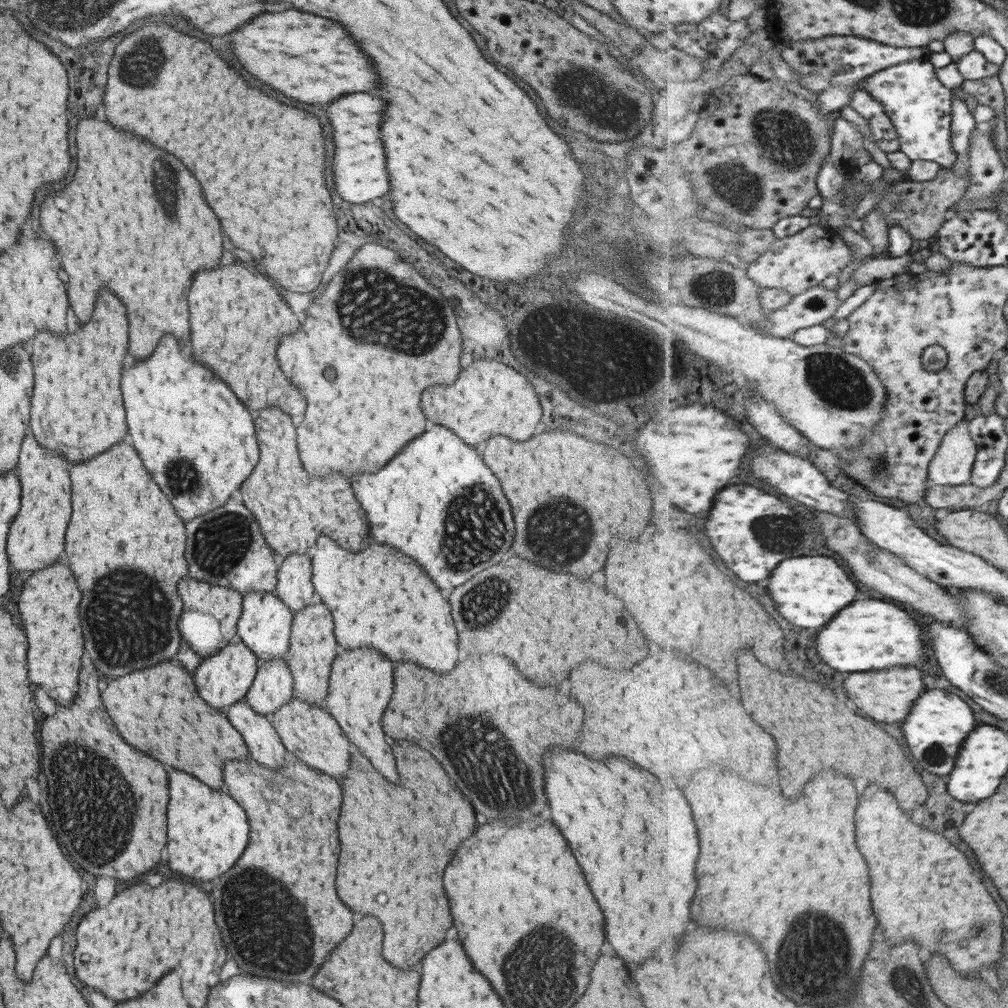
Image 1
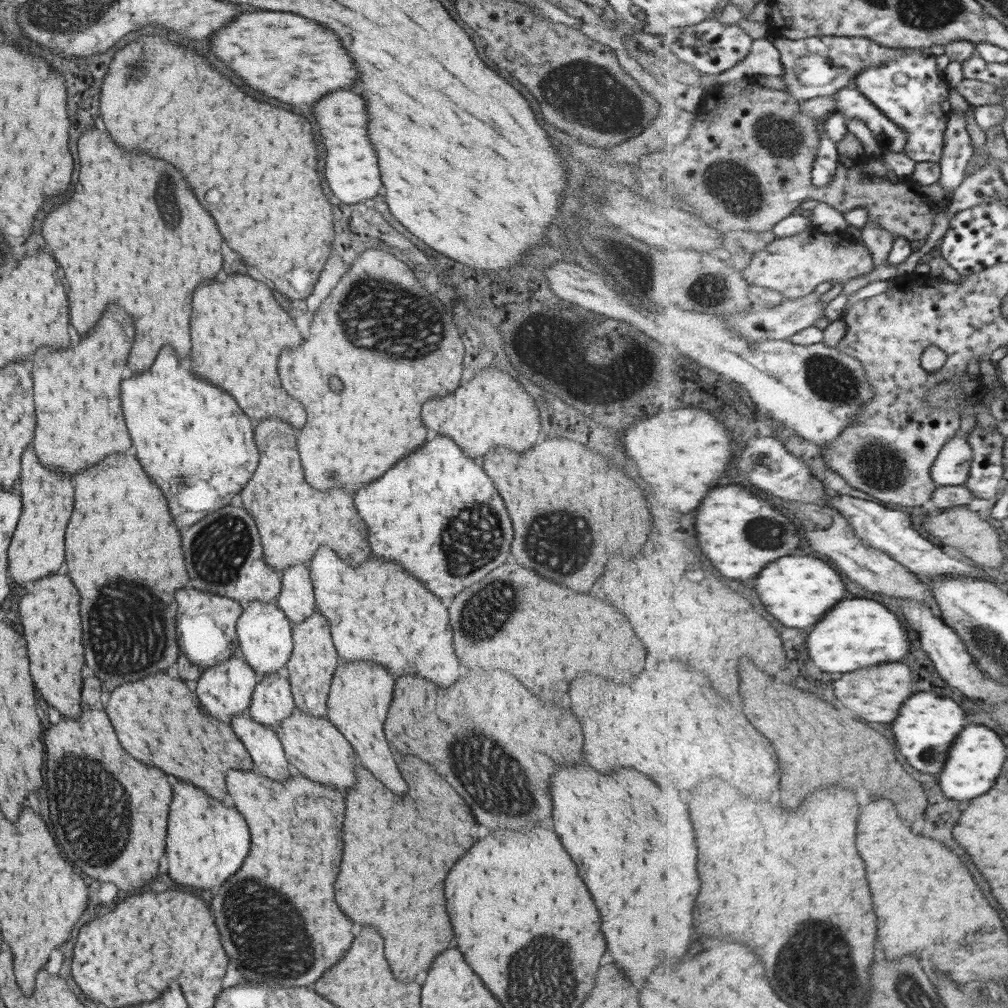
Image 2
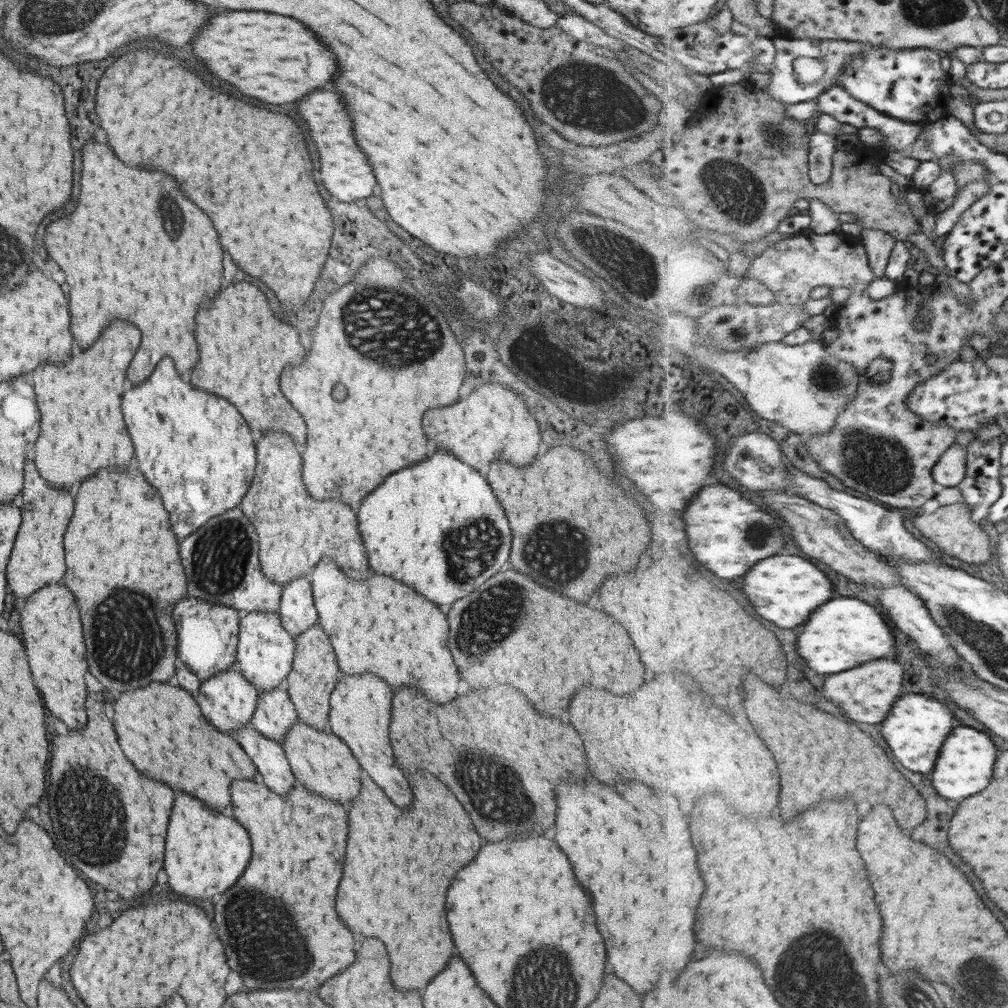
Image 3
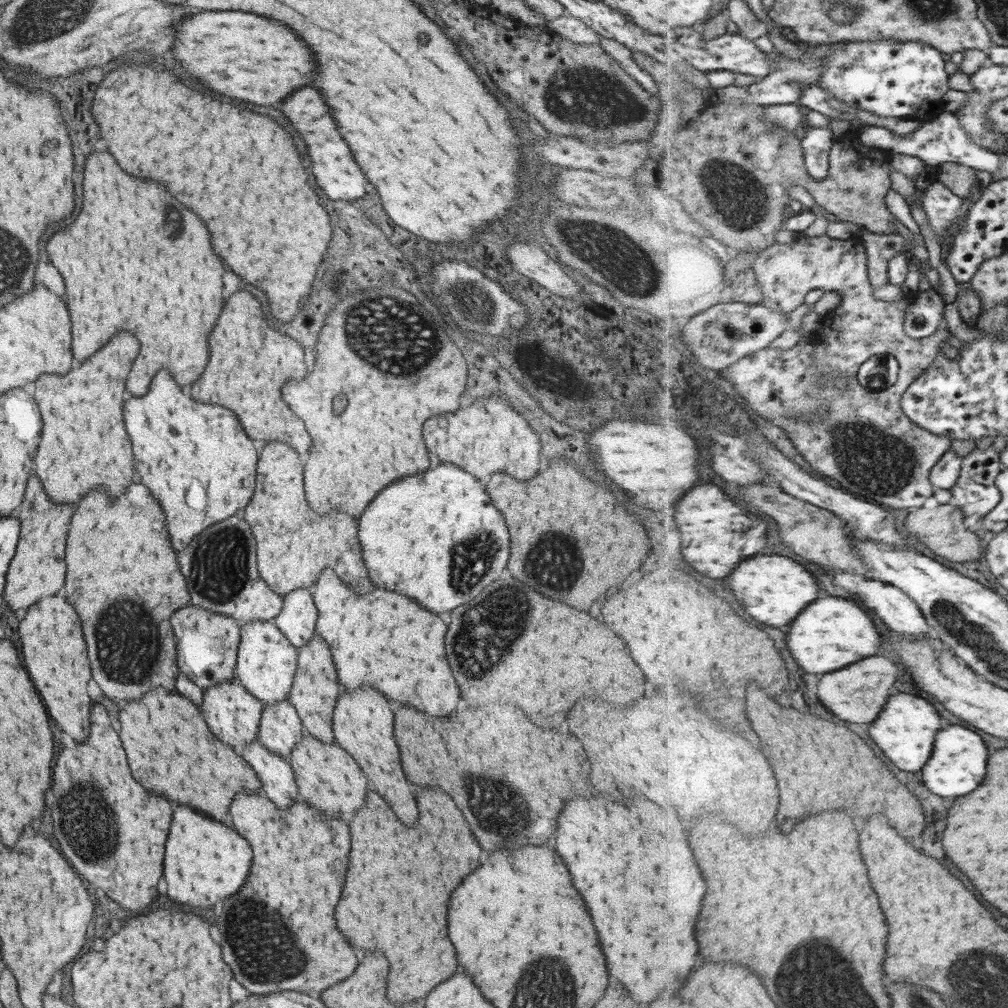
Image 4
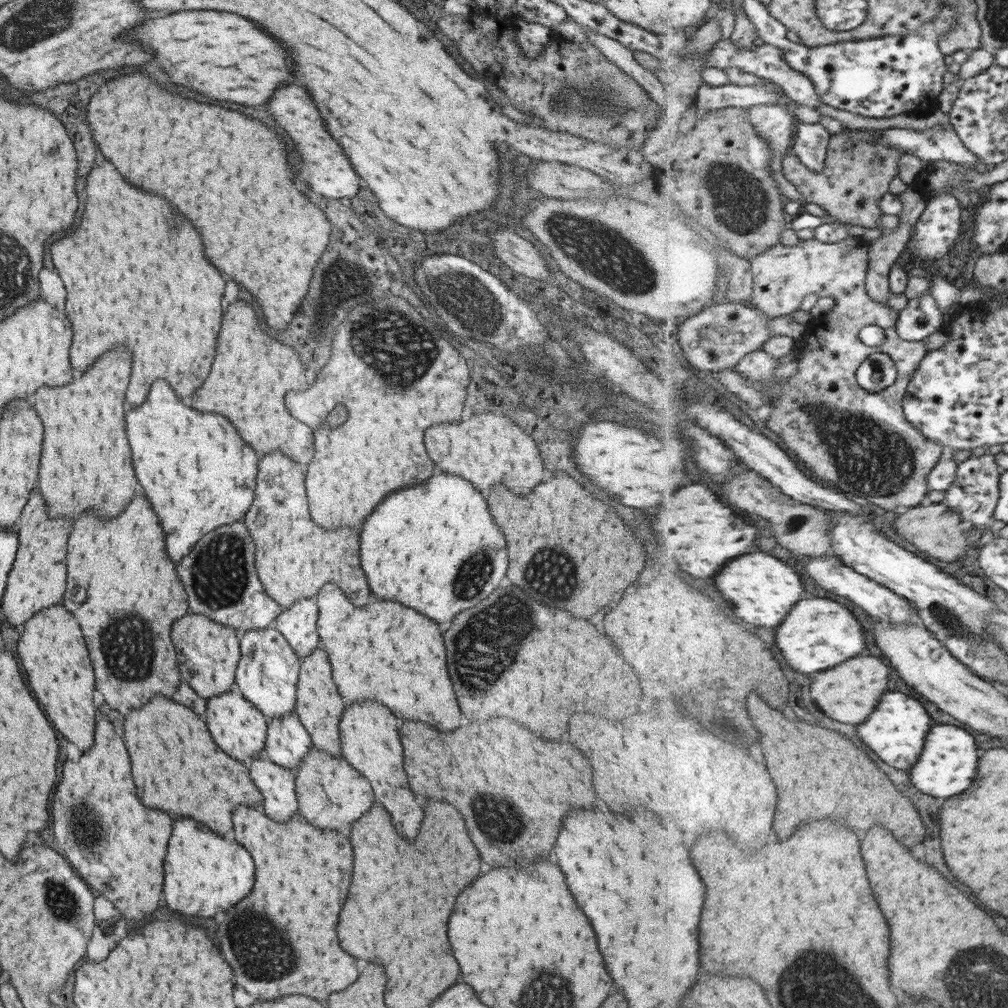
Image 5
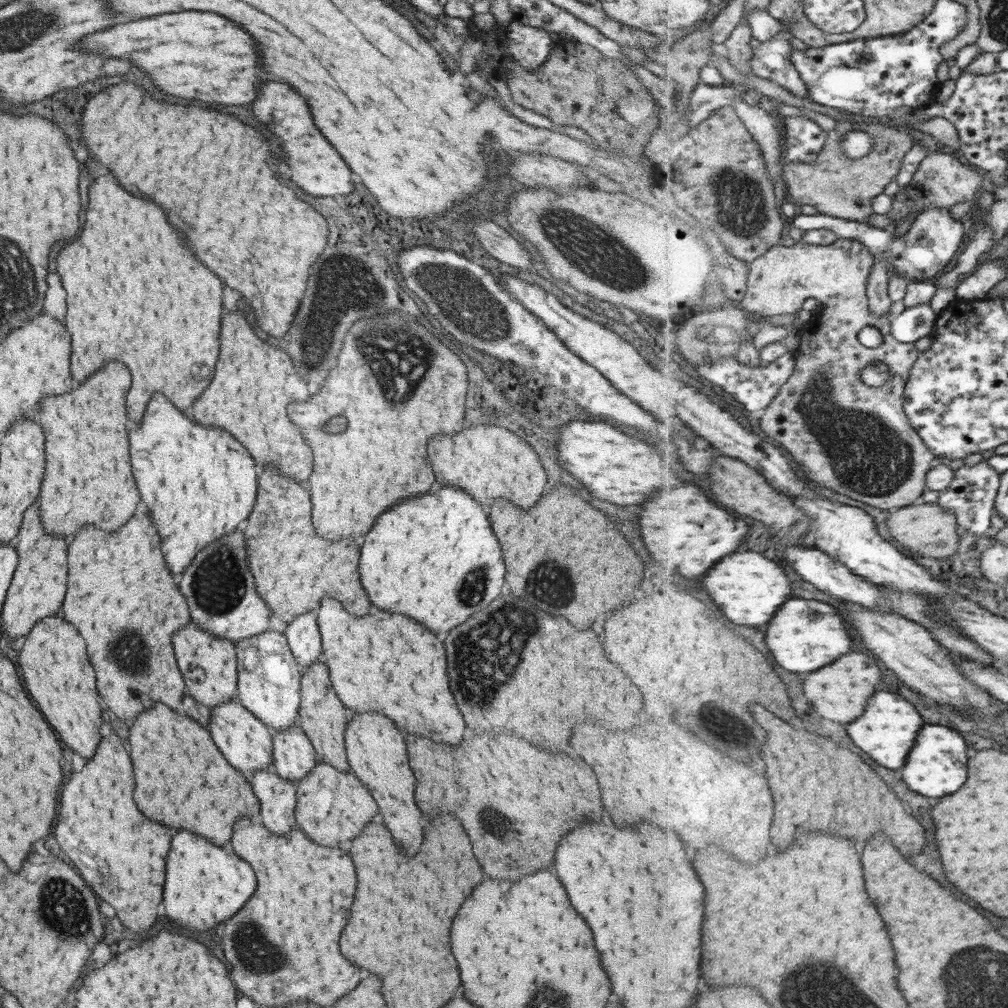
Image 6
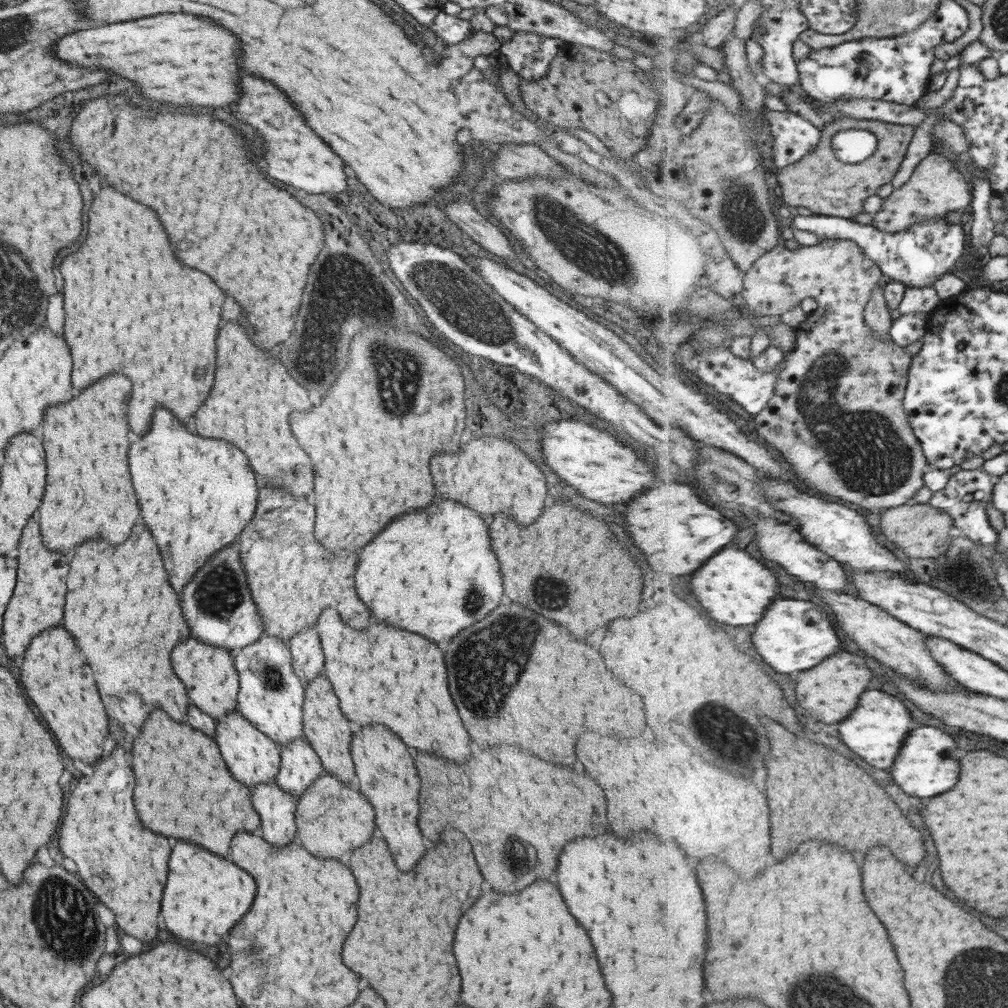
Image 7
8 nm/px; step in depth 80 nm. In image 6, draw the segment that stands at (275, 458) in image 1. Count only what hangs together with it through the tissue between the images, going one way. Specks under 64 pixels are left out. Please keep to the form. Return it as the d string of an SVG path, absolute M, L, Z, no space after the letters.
M263 470L257 480L256 498L245 520L247 526L243 536L254 587L269 607L272 627L283 630L283 625L289 624L298 614L313 610L325 594L339 600L349 614L365 616L371 604L357 576L357 544L351 540L325 542L315 536L309 516L309 494L297 482L279 476L275 470Z

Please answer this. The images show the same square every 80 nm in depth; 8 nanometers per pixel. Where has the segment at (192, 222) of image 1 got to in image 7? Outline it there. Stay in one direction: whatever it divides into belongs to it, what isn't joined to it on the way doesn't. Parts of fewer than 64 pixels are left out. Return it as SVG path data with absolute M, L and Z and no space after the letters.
M103 186L99 196L93 198L89 228L91 230L87 230L87 238L77 252L63 258L59 264L59 272L63 274L65 312L63 340L67 342L73 360L71 384L81 390L107 374L127 376L133 386L127 418L131 432L137 436L143 436L149 430L149 418L155 406L167 408L185 424L189 414L195 414L207 398L213 382L215 336L221 320L223 294L205 274L185 268L173 258L173 250L153 210L129 200L109 186Z

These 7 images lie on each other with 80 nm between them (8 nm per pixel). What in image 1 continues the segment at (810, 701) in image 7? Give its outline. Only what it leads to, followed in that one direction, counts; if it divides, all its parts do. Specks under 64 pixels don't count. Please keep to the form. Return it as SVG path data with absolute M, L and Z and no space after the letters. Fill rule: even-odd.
M895 666L889 670L875 670L867 674L851 674L845 680L845 690L851 700L871 718L879 722L903 722L911 712L915 700L925 692L923 672L915 666ZM871 704L871 708L869 708Z

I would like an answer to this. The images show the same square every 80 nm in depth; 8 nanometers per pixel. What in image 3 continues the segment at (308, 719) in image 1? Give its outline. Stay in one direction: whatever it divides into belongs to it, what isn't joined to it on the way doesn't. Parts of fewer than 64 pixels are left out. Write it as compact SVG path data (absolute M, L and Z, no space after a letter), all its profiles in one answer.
M297 720L289 728L280 745L284 750L292 775L303 788L315 792L321 798L339 802L345 808L345 812L349 812L349 804L359 792L361 768L340 738L337 738L328 729L317 731Z

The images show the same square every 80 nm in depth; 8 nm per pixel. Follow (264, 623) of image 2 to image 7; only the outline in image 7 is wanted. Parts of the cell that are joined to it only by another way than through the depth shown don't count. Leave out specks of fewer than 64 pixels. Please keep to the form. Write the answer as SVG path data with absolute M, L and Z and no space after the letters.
M262 634L253 644L239 648L233 654L238 676L236 710L240 715L268 736L277 746L288 744L302 736L302 702L304 686L292 671L290 652L285 641Z

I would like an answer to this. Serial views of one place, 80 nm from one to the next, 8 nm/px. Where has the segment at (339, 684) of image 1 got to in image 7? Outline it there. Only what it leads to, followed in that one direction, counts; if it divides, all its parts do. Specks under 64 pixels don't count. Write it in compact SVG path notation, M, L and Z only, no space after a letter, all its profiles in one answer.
M371 726L361 728L355 732L351 740L351 758L355 766L355 778L359 784L359 792L367 798L367 802L373 806L375 812L375 826L383 834L387 848L391 852L391 858L395 866L405 872L415 866L415 862L423 856L423 838L417 830L417 792L419 792L419 778L415 774L413 762L409 758L407 746L395 738L389 730L383 726Z

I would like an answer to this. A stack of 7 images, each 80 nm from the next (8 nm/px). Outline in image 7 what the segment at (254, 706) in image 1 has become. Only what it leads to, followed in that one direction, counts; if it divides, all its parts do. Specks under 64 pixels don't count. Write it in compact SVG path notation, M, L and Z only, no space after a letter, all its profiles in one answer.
M304 737L294 738L288 744L279 744L278 748L280 763L274 778L275 785L297 798L322 775L322 764Z

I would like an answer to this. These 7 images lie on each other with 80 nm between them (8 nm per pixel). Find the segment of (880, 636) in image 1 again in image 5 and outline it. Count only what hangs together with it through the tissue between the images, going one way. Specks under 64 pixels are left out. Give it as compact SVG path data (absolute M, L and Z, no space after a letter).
M829 598L801 599L776 629L776 645L793 670L815 674L859 656L867 648L867 634L849 608Z

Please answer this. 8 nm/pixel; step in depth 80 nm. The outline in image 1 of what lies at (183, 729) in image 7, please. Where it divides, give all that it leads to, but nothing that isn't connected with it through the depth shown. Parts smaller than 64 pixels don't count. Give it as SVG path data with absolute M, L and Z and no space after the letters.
M169 662L111 680L101 694L101 702L119 730L119 736L129 746L145 752L161 764L199 778L211 790L221 790L223 760L247 760L246 744L225 713L211 710L197 696L191 676Z

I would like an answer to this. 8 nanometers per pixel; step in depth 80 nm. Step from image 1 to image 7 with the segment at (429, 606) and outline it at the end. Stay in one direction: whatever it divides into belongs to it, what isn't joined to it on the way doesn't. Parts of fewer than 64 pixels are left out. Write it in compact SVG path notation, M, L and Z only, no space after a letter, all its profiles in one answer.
M331 608L323 610L323 614L313 624L313 629L317 633L324 656L323 675L329 680L339 700L339 708L347 720L351 720L355 726L383 724L393 734L397 734L403 744L407 744L413 750L435 754L455 762L467 760L469 738L451 702L443 658L435 644L427 642L417 634L383 626L379 622L375 626L367 626L367 630L353 632L339 622L339 616Z

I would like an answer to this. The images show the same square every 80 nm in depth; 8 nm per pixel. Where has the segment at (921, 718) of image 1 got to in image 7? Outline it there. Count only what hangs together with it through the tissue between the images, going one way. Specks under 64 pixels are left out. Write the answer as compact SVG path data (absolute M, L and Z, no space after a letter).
M869 690L867 694L863 694L855 714L839 724L841 738L853 753L875 768L887 769L893 766L907 735L916 728L919 728L919 724L913 720L909 708L899 698L881 690Z

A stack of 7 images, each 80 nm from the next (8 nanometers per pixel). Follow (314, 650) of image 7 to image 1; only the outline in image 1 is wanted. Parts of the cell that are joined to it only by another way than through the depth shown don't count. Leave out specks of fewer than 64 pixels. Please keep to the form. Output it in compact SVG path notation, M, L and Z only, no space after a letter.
M290 552L278 563L273 593L294 614L309 606L316 596L309 580L309 558L305 552Z

